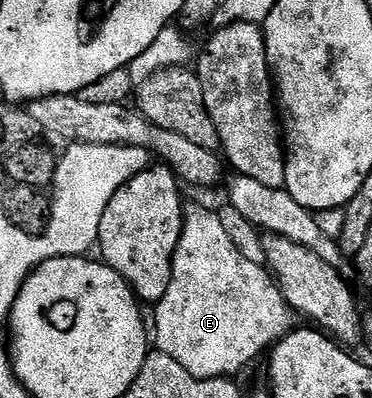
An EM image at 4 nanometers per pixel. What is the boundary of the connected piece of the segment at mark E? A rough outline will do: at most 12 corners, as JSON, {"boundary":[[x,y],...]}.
{"boundary":[[191,203],[156,347],[236,377],[295,328],[269,269]]}

